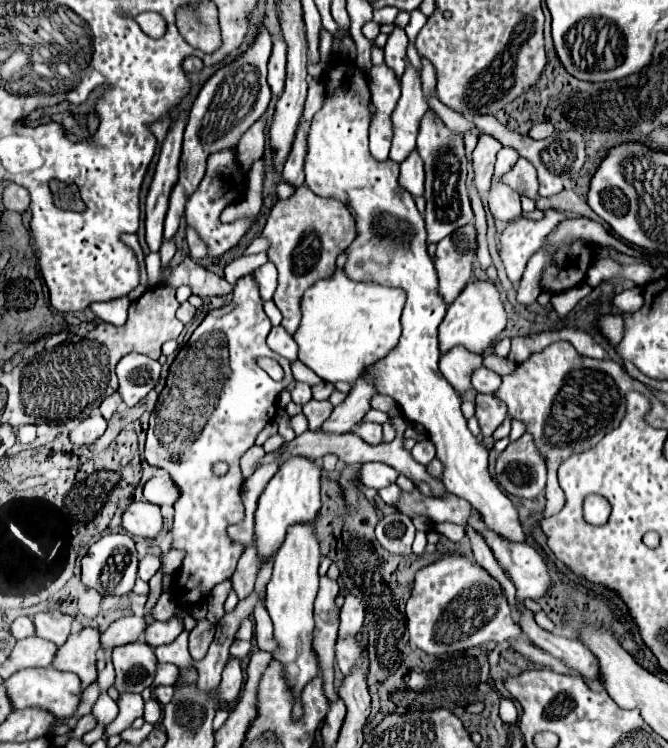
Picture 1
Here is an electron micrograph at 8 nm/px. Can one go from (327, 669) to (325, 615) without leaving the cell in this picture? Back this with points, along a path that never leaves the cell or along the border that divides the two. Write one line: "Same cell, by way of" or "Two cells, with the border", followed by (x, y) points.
Same cell, by way of (323, 642)

